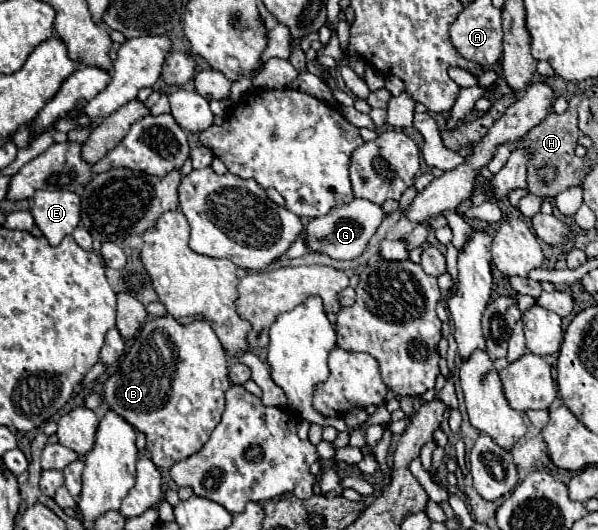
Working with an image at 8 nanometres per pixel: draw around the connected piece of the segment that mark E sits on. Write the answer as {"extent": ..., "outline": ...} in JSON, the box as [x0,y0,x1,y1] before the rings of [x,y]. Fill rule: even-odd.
{"extent":[31,190,81,246],"outline":[[[37,190],[33,196],[31,214],[51,246],[59,246],[59,242],[75,230],[79,212],[81,200],[75,192]]]}

